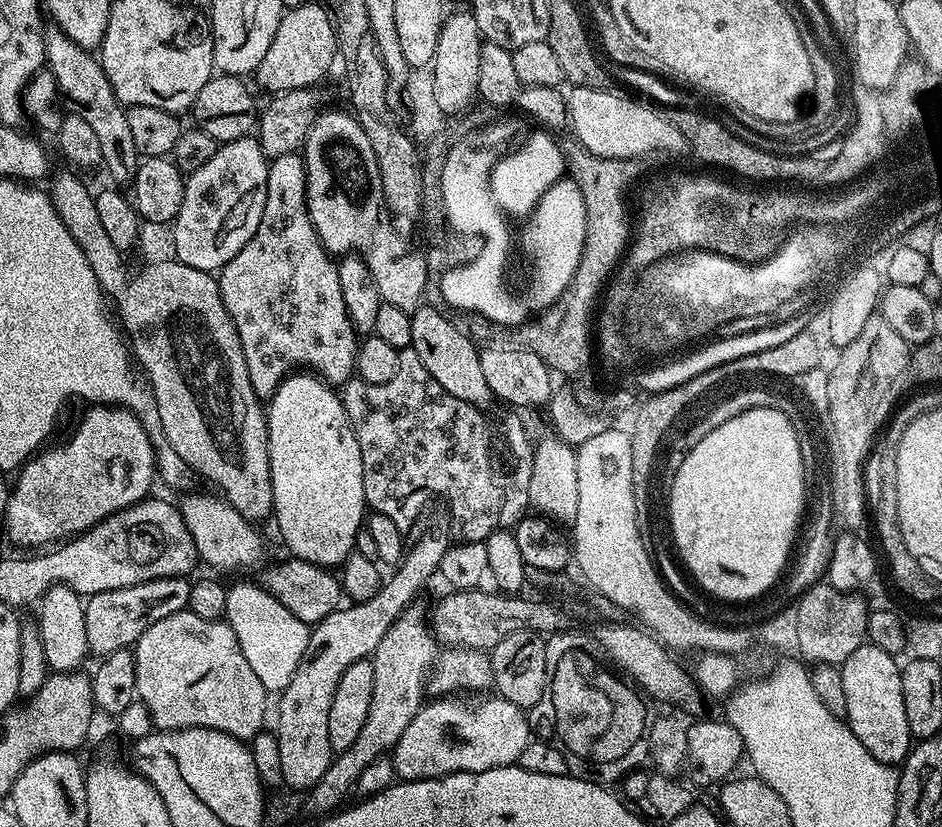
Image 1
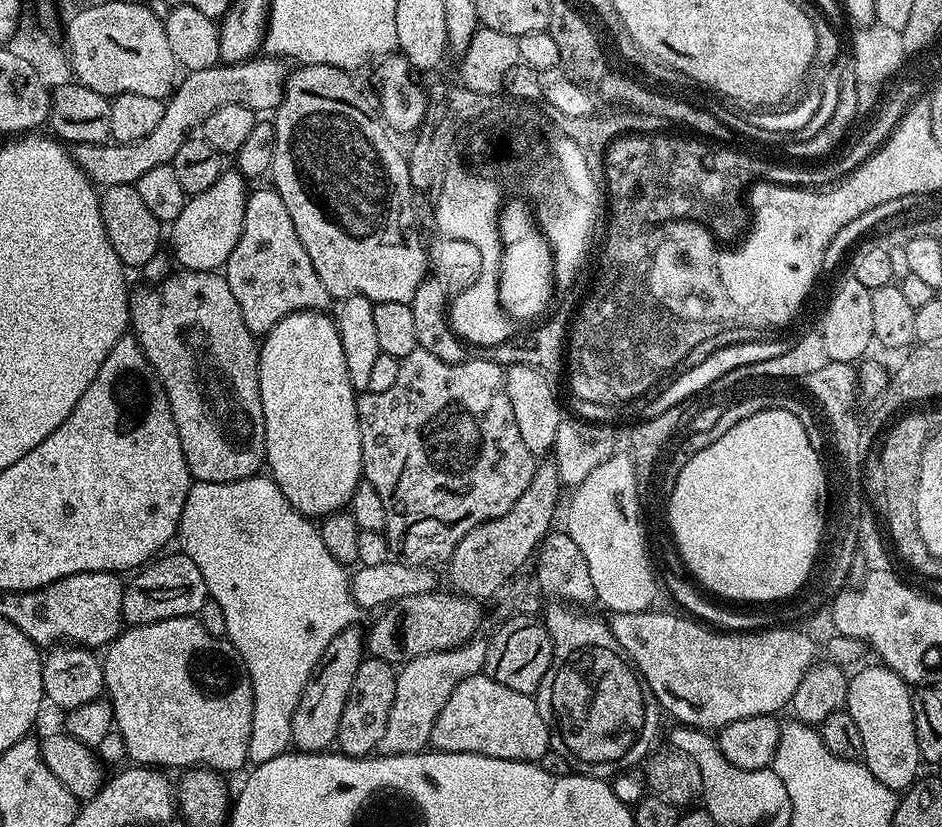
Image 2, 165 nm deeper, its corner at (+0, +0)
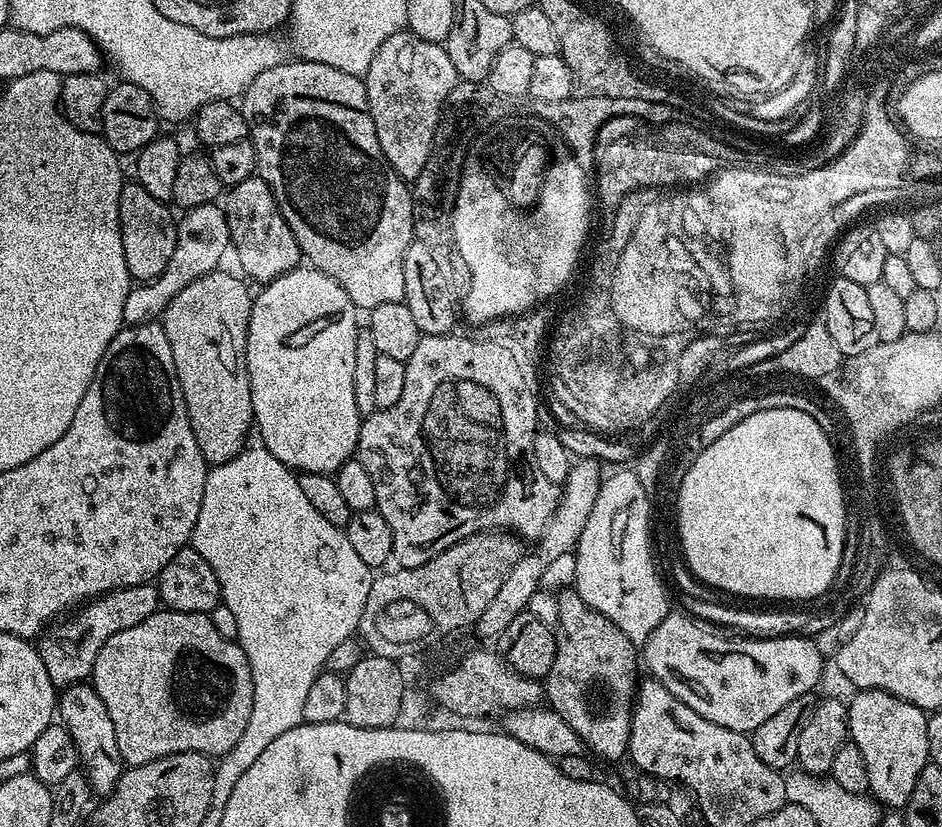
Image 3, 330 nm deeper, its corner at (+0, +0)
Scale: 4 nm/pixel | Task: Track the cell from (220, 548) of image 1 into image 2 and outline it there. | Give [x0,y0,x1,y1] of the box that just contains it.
[178,474,358,764]

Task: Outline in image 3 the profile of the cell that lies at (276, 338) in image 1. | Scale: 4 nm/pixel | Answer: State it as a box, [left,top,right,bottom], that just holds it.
[226,175,302,286]

